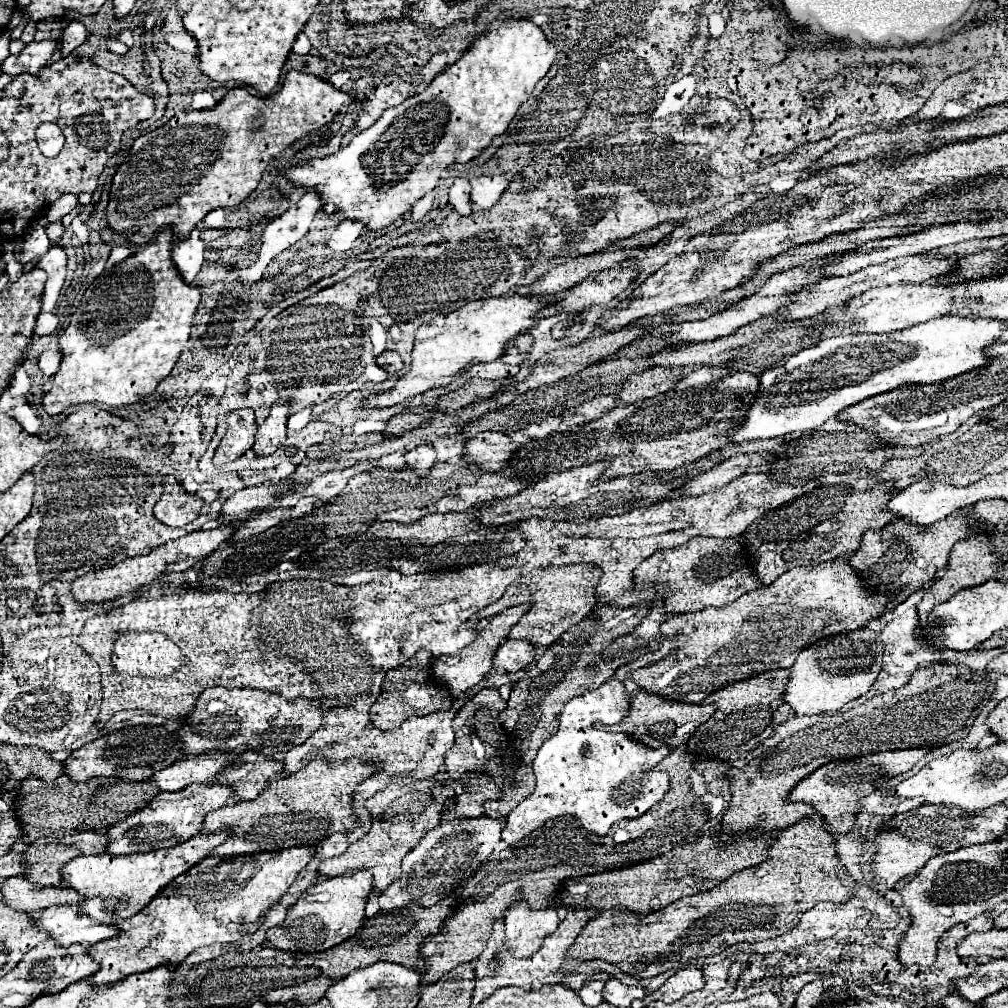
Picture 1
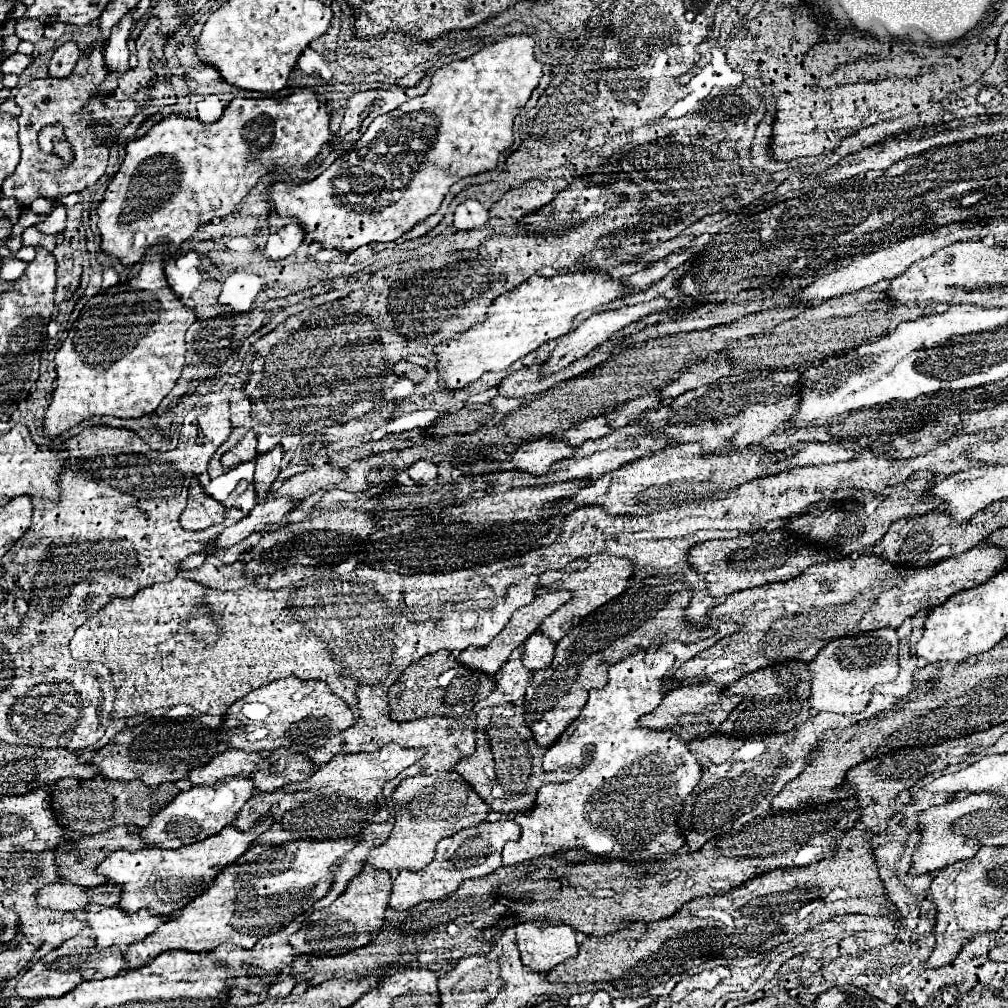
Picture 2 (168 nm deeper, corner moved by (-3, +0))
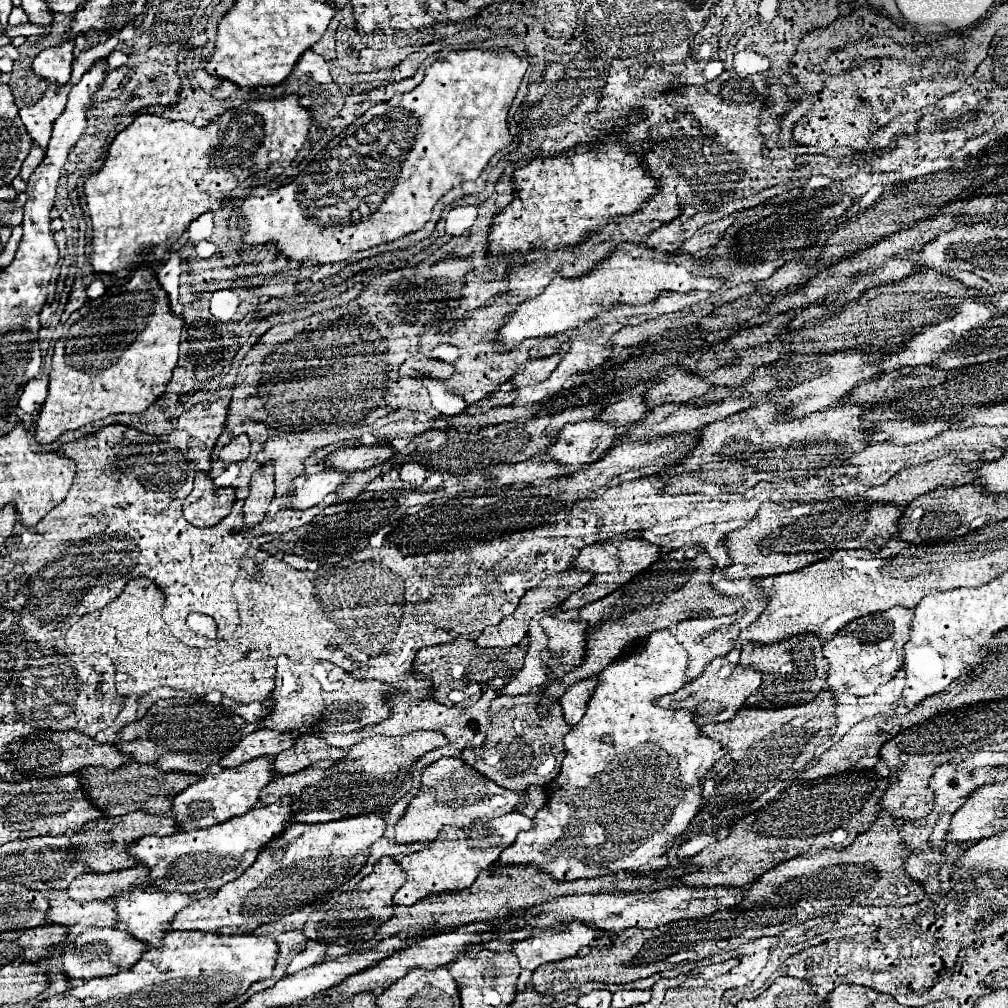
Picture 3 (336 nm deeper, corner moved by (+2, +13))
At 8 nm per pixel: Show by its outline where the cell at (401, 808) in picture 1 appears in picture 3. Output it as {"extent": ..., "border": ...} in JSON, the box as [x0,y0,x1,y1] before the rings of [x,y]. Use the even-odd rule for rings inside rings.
{"extent":[396,758,524,844],"border":[[[440,758],[432,762],[420,778],[420,790],[408,804],[404,816],[396,822],[396,842],[412,844],[412,842],[428,842],[434,840],[444,824],[450,826],[468,826],[476,818],[496,818],[508,814],[516,808],[516,804],[524,802],[522,792],[506,790],[472,766],[468,766],[460,758]]]}

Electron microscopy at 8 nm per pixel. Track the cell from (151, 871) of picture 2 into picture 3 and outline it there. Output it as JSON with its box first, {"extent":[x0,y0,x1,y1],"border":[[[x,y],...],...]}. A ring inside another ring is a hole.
{"extent":[126,798,292,894],"border":[[[282,798],[266,808],[256,806],[254,810],[234,816],[222,824],[190,830],[190,832],[176,832],[170,836],[142,836],[140,840],[128,844],[126,852],[138,860],[138,864],[148,868],[148,880],[152,890],[162,892],[180,892],[180,894],[196,894],[202,890],[216,890],[228,880],[234,880],[256,860],[260,848],[278,836],[288,826],[288,816],[292,814],[290,800]]]}

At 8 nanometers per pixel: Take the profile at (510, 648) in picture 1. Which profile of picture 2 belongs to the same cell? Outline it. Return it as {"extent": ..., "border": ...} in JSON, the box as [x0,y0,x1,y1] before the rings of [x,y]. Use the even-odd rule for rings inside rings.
{"extent":[523,633,555,671],"border":[[[533,633],[527,641],[525,641],[525,657],[523,657],[523,665],[531,671],[537,669],[547,669],[553,661],[553,653],[555,653],[555,643],[549,641],[549,637],[545,637],[543,633]]]}

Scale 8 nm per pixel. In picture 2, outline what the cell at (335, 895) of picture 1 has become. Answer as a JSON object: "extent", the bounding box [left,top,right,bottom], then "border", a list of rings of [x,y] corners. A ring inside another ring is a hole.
{"extent":[289,871,391,955],"border":[[[363,871],[349,883],[349,889],[331,907],[313,913],[309,921],[295,935],[289,937],[289,945],[305,955],[341,955],[369,943],[371,939],[375,939],[385,923],[389,891],[391,875],[387,871]]]}

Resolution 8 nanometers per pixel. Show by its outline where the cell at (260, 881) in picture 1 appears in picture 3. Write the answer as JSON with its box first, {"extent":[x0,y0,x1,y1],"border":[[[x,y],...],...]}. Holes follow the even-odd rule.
{"extent":[170,814,384,932],"border":[[[380,814],[344,818],[326,824],[290,824],[260,850],[256,862],[246,868],[242,876],[226,882],[214,890],[212,896],[194,900],[174,916],[170,928],[200,932],[234,928],[248,932],[266,922],[280,920],[346,884],[366,862],[368,848],[382,836],[384,826]]]}

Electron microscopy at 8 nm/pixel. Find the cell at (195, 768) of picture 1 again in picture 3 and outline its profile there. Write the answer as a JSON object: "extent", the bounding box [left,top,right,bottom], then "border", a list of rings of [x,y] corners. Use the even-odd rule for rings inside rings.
{"extent":[220,728,294,768],"border":[[[268,728],[256,730],[246,734],[236,748],[232,748],[226,756],[220,758],[222,768],[234,768],[240,766],[246,760],[254,760],[260,756],[278,756],[282,750],[292,748],[294,736],[290,732],[274,732]]]}

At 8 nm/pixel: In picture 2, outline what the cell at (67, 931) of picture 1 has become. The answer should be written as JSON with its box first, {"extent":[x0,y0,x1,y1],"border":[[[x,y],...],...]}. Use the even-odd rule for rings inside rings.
{"extent":[85,905,169,949],"border":[[[89,905],[85,911],[85,921],[97,939],[97,949],[107,949],[143,941],[157,929],[157,925],[169,921],[169,917],[153,915],[147,909],[125,913],[119,907]]]}

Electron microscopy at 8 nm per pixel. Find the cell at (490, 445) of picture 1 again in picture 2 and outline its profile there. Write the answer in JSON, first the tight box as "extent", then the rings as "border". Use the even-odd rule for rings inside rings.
{"extent":[511,439,575,475],"border":[[[539,439],[533,443],[527,443],[519,447],[511,459],[515,467],[521,471],[533,473],[533,475],[543,475],[545,471],[551,469],[553,463],[559,463],[563,459],[575,457],[575,449],[565,441],[565,439]]]}

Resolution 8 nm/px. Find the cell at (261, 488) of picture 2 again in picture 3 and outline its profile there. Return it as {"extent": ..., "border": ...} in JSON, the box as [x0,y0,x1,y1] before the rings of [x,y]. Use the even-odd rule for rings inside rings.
{"extent":[244,464,274,526],"border":[[[262,464],[250,478],[250,496],[244,502],[244,522],[246,526],[254,526],[268,512],[270,500],[274,498],[274,476],[272,464]]]}

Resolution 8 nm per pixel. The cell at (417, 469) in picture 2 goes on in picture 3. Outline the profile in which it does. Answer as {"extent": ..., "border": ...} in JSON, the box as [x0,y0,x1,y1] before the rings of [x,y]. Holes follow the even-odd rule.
{"extent":[400,462,426,488],"border":[[[406,462],[400,468],[400,478],[418,488],[424,482],[424,478],[426,478],[426,466],[420,464],[420,462]]]}

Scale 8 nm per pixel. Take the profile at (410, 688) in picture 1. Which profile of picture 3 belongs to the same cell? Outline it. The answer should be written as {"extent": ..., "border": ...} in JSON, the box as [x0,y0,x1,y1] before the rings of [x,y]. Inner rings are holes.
{"extent":[412,636,526,704],"border":[[[460,636],[460,640],[452,640],[452,644],[434,644],[428,648],[420,648],[412,662],[412,676],[416,680],[430,682],[430,700],[440,704],[474,704],[486,690],[500,690],[516,672],[522,668],[526,648],[478,648],[472,638]]]}

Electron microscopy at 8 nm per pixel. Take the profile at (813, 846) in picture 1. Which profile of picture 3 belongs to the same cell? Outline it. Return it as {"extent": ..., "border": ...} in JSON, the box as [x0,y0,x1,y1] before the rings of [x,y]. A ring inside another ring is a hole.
{"extent":[530,812,924,994],"border":[[[882,812],[882,816],[878,816],[878,820],[874,820],[874,824],[858,834],[854,838],[854,842],[848,848],[842,850],[822,850],[814,856],[798,856],[792,860],[784,860],[782,864],[776,864],[774,868],[770,868],[768,872],[764,872],[764,876],[760,876],[758,880],[754,880],[750,884],[750,888],[744,888],[744,896],[742,902],[734,908],[728,910],[718,910],[710,916],[702,916],[698,920],[678,920],[654,930],[646,930],[646,928],[626,928],[620,932],[612,932],[612,930],[600,930],[600,936],[594,940],[592,950],[586,956],[572,956],[572,958],[564,958],[558,960],[556,964],[544,964],[540,968],[536,968],[532,972],[530,984],[544,994],[556,994],[556,992],[564,992],[570,988],[576,988],[582,982],[594,980],[594,982],[606,982],[606,984],[626,984],[638,978],[646,978],[652,976],[656,972],[668,970],[674,964],[668,962],[670,956],[678,954],[678,952],[690,952],[690,960],[702,960],[708,956],[718,954],[720,950],[734,950],[746,942],[758,940],[762,936],[778,936],[780,932],[802,924],[810,918],[816,916],[824,916],[824,914],[834,914],[840,912],[842,908],[850,906],[850,904],[868,904],[868,906],[906,906],[906,904],[916,904],[920,902],[920,898],[924,898],[924,888],[914,882],[908,872],[904,870],[904,860],[910,854],[910,846],[904,844],[902,836],[900,836],[900,820],[894,820],[892,816],[888,816],[886,812]]]}

